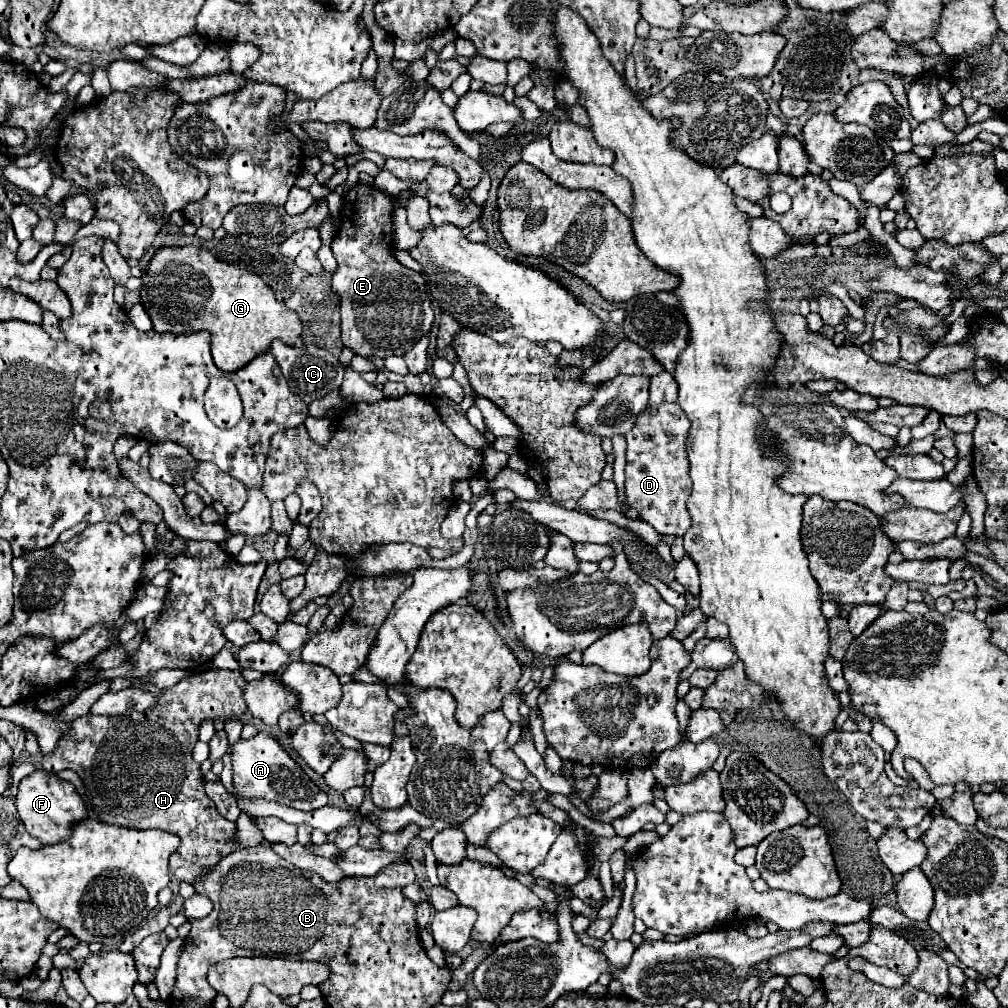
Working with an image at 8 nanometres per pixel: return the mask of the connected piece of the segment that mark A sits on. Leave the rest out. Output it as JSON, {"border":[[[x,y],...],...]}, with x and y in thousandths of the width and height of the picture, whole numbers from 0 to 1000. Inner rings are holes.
{"border":[[[255,726],[251,732],[237,732],[229,740],[231,752],[231,782],[239,792],[271,794],[293,804],[314,804],[324,798],[324,790],[309,776],[309,772],[297,762],[297,758],[277,740],[265,726]]]}

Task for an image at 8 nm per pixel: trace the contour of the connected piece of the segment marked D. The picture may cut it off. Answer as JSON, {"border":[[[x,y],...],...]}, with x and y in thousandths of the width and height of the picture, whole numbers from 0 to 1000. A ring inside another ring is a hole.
{"border":[[[658,399],[654,405],[640,405],[636,413],[632,413],[630,423],[620,431],[622,437],[622,464],[620,464],[620,492],[622,500],[626,504],[632,504],[636,516],[646,520],[654,530],[668,530],[668,532],[680,532],[680,528],[686,524],[688,516],[682,508],[682,494],[686,488],[686,476],[684,476],[684,456],[682,456],[682,438],[684,431],[684,415],[676,407],[672,399]]]}

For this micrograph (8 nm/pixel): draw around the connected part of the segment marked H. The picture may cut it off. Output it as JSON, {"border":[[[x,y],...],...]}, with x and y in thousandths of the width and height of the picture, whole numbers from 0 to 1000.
{"border":[[[209,663],[162,685],[156,702],[148,706],[74,712],[57,742],[43,750],[43,762],[49,768],[64,762],[76,766],[84,780],[86,800],[98,813],[136,823],[160,821],[178,829],[180,839],[170,849],[170,865],[176,873],[191,875],[203,861],[239,841],[233,833],[235,817],[223,813],[203,788],[199,762],[189,752],[189,744],[199,714],[241,710],[243,681],[237,667]]]}

